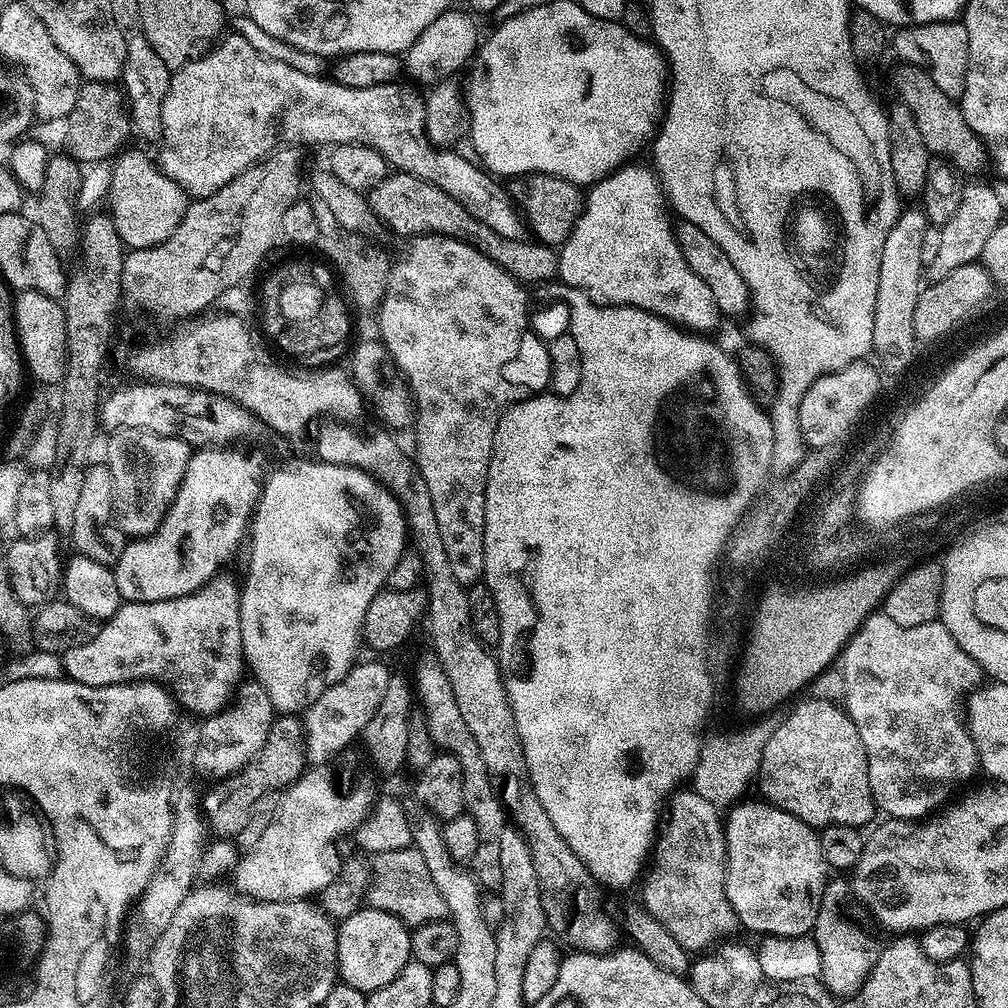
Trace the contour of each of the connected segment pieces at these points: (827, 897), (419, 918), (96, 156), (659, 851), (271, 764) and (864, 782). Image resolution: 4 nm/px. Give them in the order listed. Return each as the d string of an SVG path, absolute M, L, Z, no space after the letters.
M844 878L829 879L818 906L818 918L810 933L822 958L819 979L836 998L847 998L858 991L862 982L866 982L870 970L874 970L874 962L878 962L882 947L881 941L876 941L875 934L852 913L852 904L853 885Z
M414 847L390 850L390 854L382 854L378 858L367 903L386 914L394 914L409 926L433 924L444 920L448 914L446 902L442 902L442 894L438 894L438 886L434 886L434 878L430 878L426 861Z
M90 80L81 83L78 90L78 102L74 110L66 117L68 124L67 155L80 163L111 161L125 147L124 144L133 135L132 117L128 115L128 101L123 87L106 80Z
M677 790L672 793L666 804L666 811L662 816L662 823L659 825L655 834L654 843L651 846L650 859L646 864L646 871L642 876L642 884L644 880L644 900L642 906L654 918L658 918L658 922L662 922L662 926L666 926L666 930L670 930L670 935L674 937L674 942L678 942L683 946L685 952L689 954L699 953L701 950L708 950L717 942L723 941L725 938L731 937L732 931L737 931L738 921L734 910L730 906L730 902L726 898L726 886L724 885L724 867L728 865L728 851L726 850L726 842L724 841L724 826L722 823L721 809L716 808L710 802L706 802L706 798L702 798L702 794L698 794L695 790Z
M280 714L273 719L266 734L266 742L245 768L232 776L225 776L204 794L202 807L211 831L220 838L234 838L250 822L250 810L254 802L268 792L280 792L288 788L306 770L309 763L308 747L304 741L304 721L296 714Z
M804 700L795 704L787 709L788 717L772 733L767 733L758 773L759 795L767 803L786 810L786 814L794 814L794 818L817 830L831 824L858 829L863 829L864 824L871 825L872 815L877 815L878 809L870 794L866 746L862 746L862 738L858 738L858 726L854 726L837 701L835 704L832 700Z

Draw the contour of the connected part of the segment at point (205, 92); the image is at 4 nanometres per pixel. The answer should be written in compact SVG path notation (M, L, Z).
M235 34L225 35L213 47L212 51L207 52L202 58L198 58L194 62L190 62L186 67L177 68L172 72L170 90L166 94L166 98L162 104L162 145L164 144L164 149L161 150L160 156L158 155L160 167L164 169L164 173L168 177L174 182L178 182L178 186L182 186L182 190L188 193L189 197L199 198L222 190L222 186L226 186L226 182L238 178L238 174L245 172L251 164L259 164L269 154L285 146L301 146L300 144L328 144L327 146L365 144L381 152L393 169L422 178L426 182L438 186L438 190L446 190L446 194L450 194L450 198L454 198L454 202L462 202L462 206L466 206L466 210L470 210L470 214L474 214L474 218L478 218L478 222L486 222L486 226L490 226L490 230L502 234L502 238L525 239L525 221L521 218L507 191L501 185L499 188L495 184L497 181L479 163L473 162L471 159L468 161L466 157L459 156L456 150L438 151L429 143L428 135L426 134L424 96L421 93L416 93L415 90L417 91L417 89L415 87L409 86L410 88L407 88L406 85L400 84L401 82L393 82L370 86L369 88L351 88L350 86L342 86L336 83L335 79L324 79L323 75L311 76L310 74L302 74L299 70L294 70L294 66L286 66L286 62L278 62L277 60L271 60L262 54L258 54L258 50L254 50L254 46L250 46L250 42L246 42L246 38Z

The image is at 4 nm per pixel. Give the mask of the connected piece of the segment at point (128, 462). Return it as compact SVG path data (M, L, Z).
M129 428L111 433L107 439L106 463L110 474L114 474L116 524L125 537L148 536L160 525L168 507L174 502L194 449L178 438L166 438Z

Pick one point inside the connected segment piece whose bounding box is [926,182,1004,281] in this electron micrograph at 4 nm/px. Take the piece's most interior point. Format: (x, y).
(962, 240)

